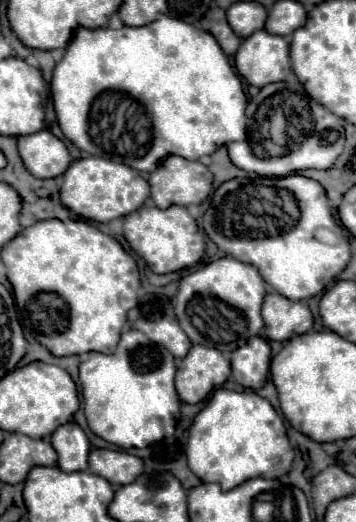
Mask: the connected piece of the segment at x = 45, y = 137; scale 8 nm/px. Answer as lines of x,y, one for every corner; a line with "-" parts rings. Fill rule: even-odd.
49,130
19,136
19,154
35,178
57,178
71,164
67,146

